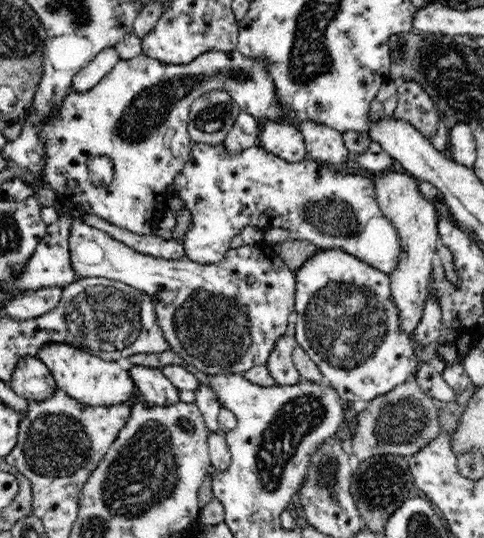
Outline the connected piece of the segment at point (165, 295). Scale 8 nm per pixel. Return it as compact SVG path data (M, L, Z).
M76 216L72 219L72 227L70 227L70 231L69 258L73 268L75 269L75 275L78 278L104 277L112 281L120 281L130 287L134 287L134 289L139 289L147 296L150 296L155 305L158 326L162 329L164 340L170 344L171 351L177 354L179 360L184 360L187 365L196 367L196 369L202 371L202 373L208 375L209 377L216 375L230 376L235 374L243 374L256 366L265 365L268 359L270 359L270 353L274 351L274 345L276 345L278 343L278 339L286 333L288 319L295 314L295 272L290 270L288 266L284 264L284 261L278 256L278 254L276 254L270 245L264 244L263 242L258 242L256 244L244 244L244 247L240 247L240 249L230 248L230 251L226 253L226 257L224 257L221 262L218 262L217 264L204 265L201 263L196 263L187 257L173 260L152 257L140 253L139 251L128 247L125 243L110 237L101 229L96 229L95 227L86 225L86 223Z

